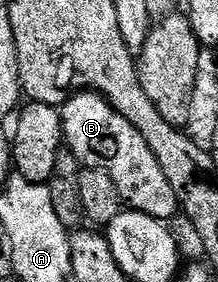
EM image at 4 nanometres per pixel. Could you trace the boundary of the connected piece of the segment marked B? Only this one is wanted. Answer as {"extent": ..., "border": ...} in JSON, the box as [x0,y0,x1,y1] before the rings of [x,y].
{"extent":[59,91,178,223],"border":[[[82,91],[72,94],[69,100],[60,106],[59,112],[64,144],[75,154],[82,166],[107,171],[107,175],[111,175],[111,179],[115,179],[115,187],[119,187],[122,202],[132,212],[142,213],[166,223],[172,222],[173,216],[178,216],[177,196],[171,183],[163,175],[155,155],[151,155],[151,147],[147,147],[147,143],[143,143],[143,135],[139,135],[139,131],[135,131],[135,127],[131,127],[131,123],[127,123],[127,119],[123,119],[123,115],[116,113],[100,93]]]}

